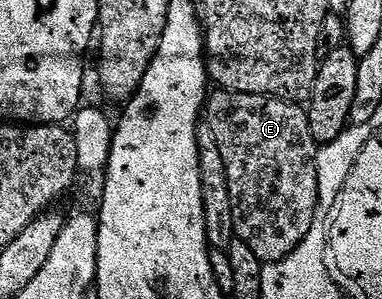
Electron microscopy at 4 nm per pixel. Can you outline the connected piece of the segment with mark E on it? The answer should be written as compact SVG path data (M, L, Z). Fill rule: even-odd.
M214 90L209 93L208 99L204 105L204 120L208 125L209 130L212 132L214 138L216 138L216 146L219 147L220 157L223 158L224 170L227 171L227 182L228 190L231 192L231 206L232 206L232 216L234 220L234 233L233 235L237 239L244 242L244 246L248 246L248 250L252 250L252 254L256 254L256 258L262 261L263 265L267 264L278 264L282 260L287 260L295 250L298 249L300 245L304 242L304 238L312 231L315 231L316 224L314 224L314 219L317 218L318 212L320 213L320 205L318 202L318 175L316 174L316 158L318 157L319 145L314 143L312 138L312 130L310 129L310 123L308 122L308 114L306 113L306 108L300 104L289 104L287 100L278 100L274 96L261 96L260 94L240 94L239 92L227 92L225 90Z

